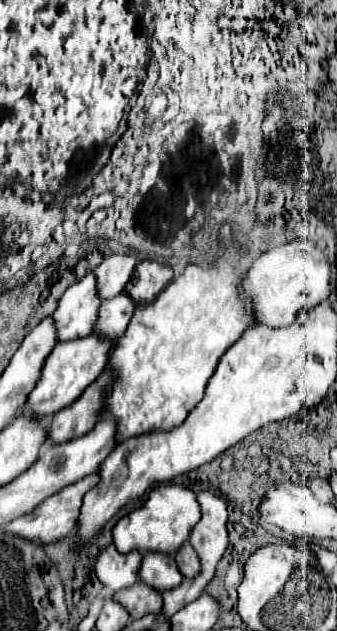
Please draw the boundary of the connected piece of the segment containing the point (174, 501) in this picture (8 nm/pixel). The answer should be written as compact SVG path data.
M160 484L150 490L148 500L134 508L130 514L122 516L114 530L114 546L118 552L126 554L130 550L152 550L152 552L176 552L190 536L190 530L200 520L200 506L196 502L196 494L188 488L176 486L176 484Z

